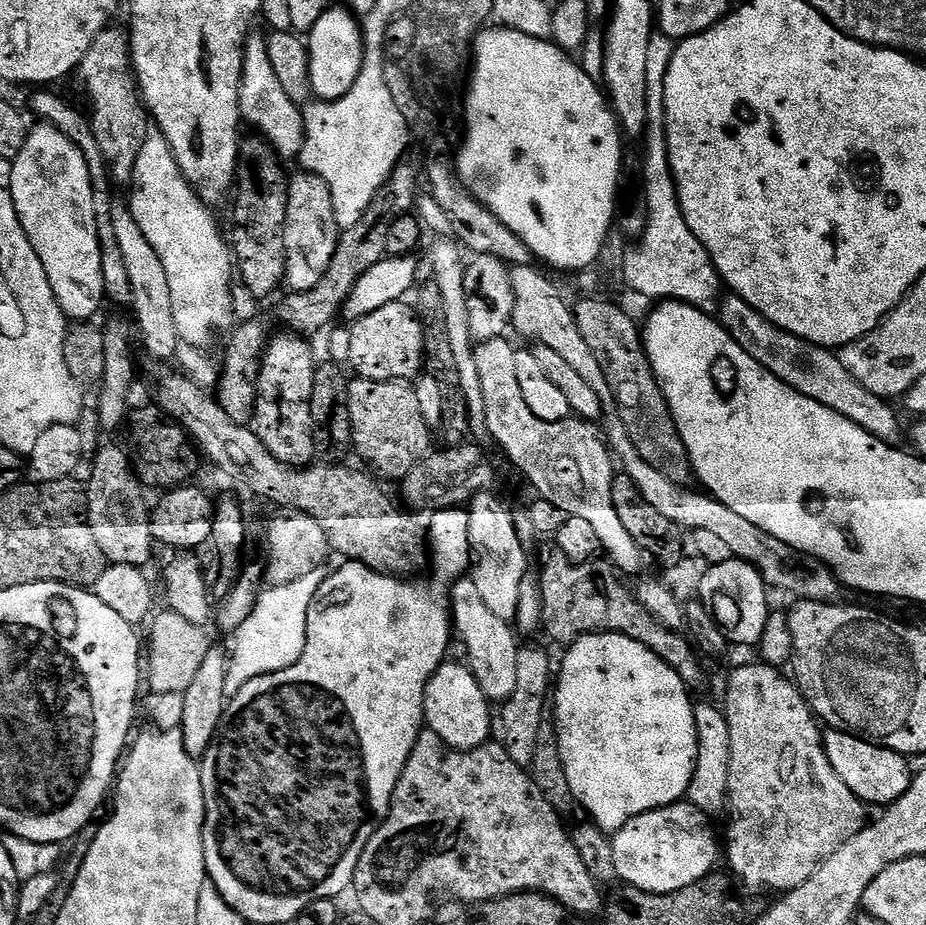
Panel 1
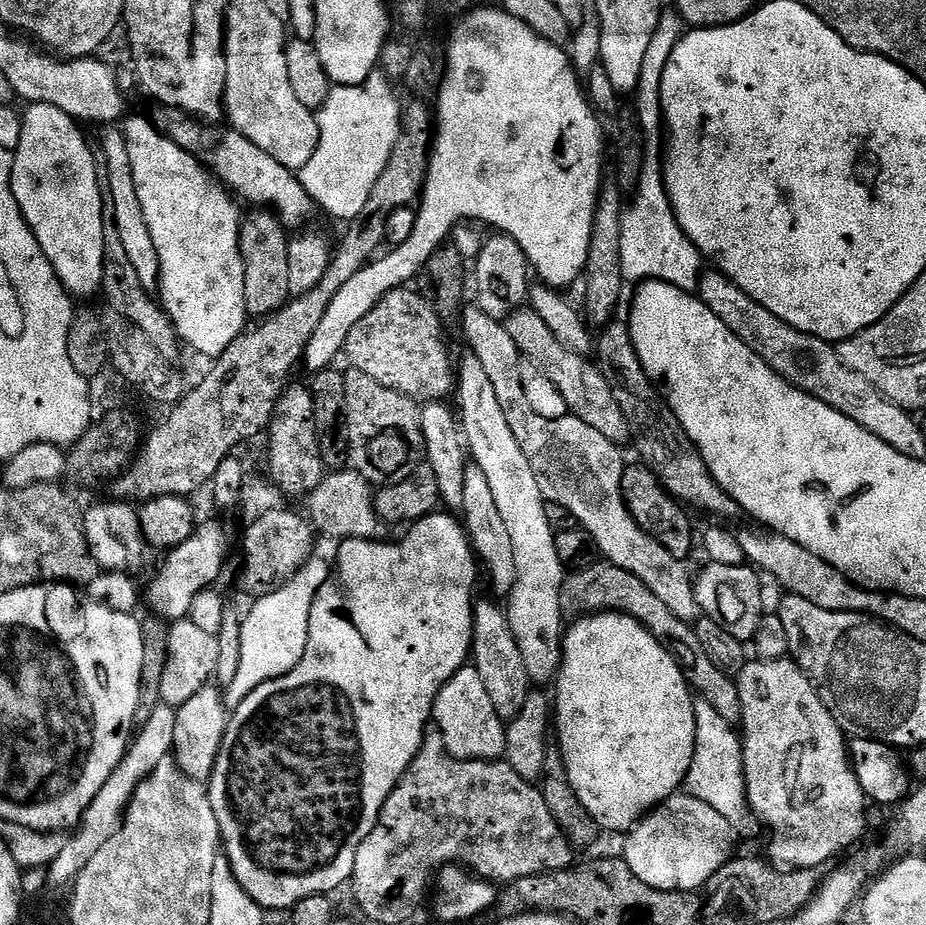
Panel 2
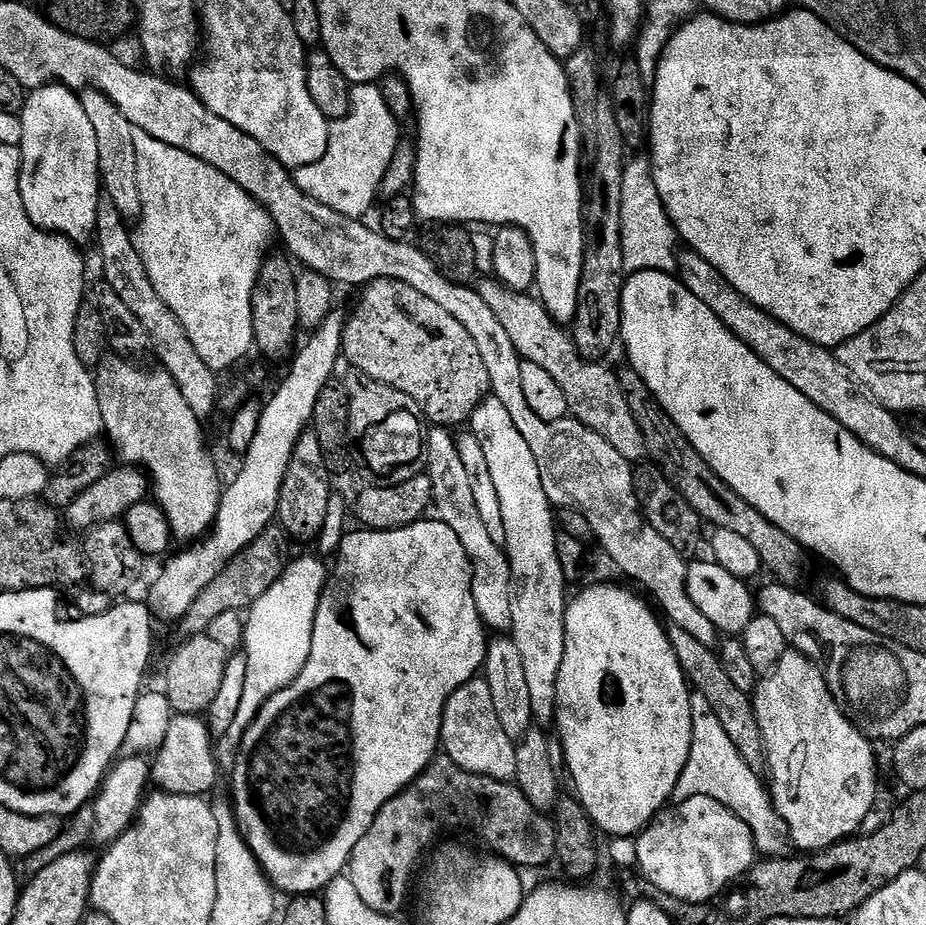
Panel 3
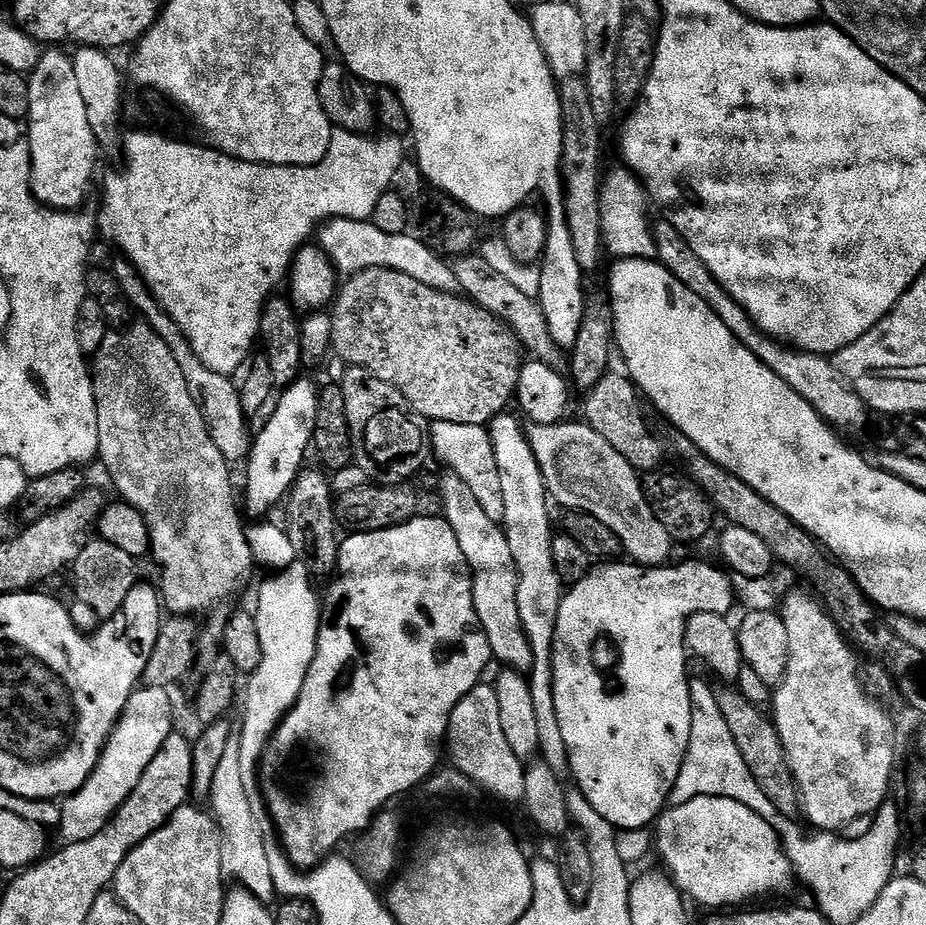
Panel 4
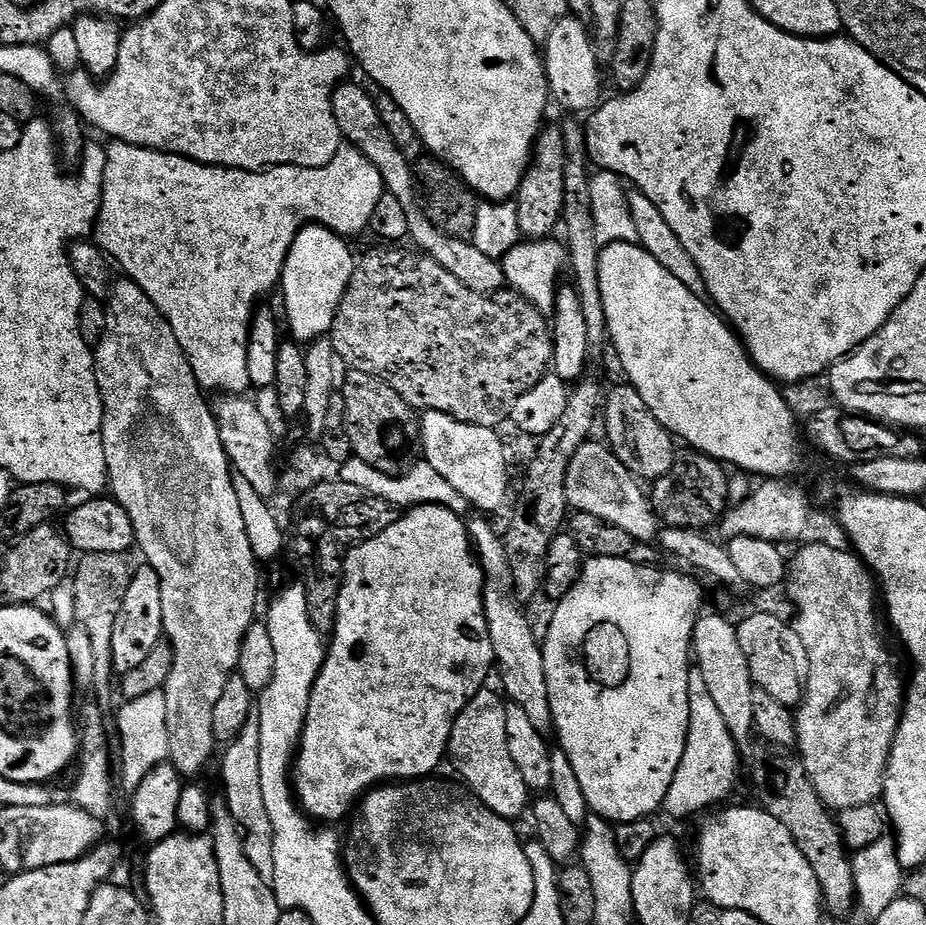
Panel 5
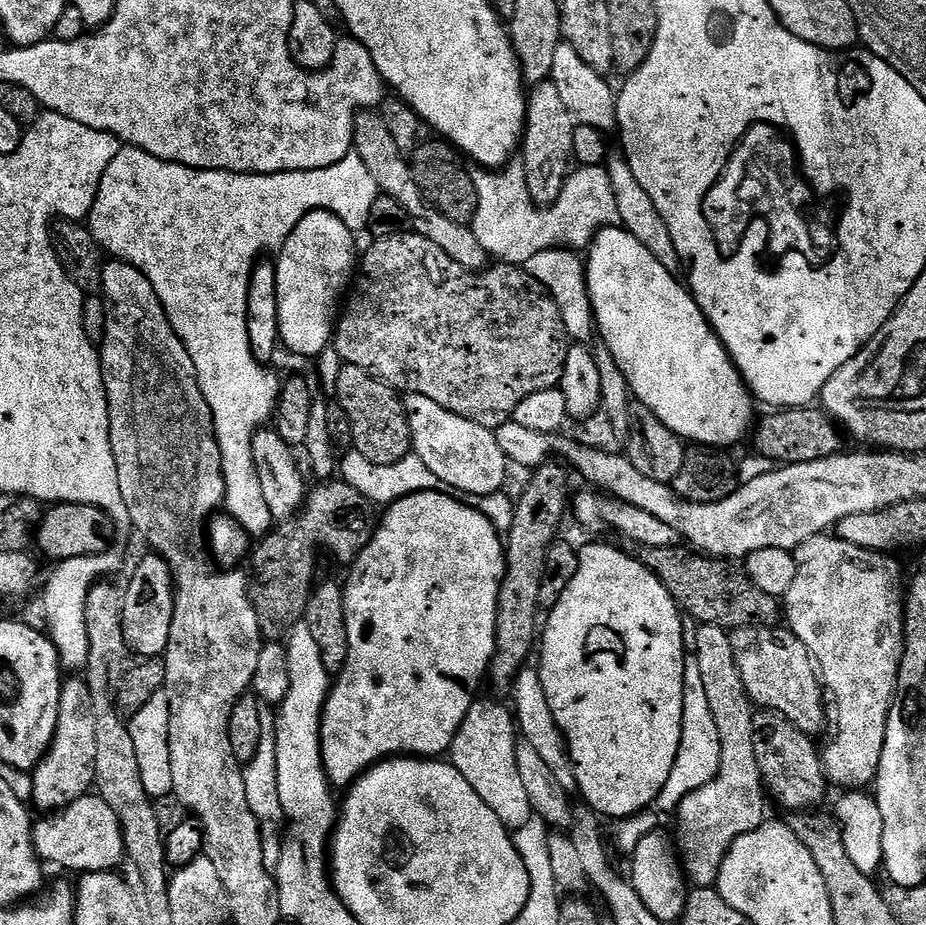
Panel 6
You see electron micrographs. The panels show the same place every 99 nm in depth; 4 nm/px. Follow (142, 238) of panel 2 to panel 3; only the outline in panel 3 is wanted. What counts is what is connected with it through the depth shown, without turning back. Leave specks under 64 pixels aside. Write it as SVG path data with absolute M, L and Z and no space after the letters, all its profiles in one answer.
M89 88L80 96L82 106L86 106L86 115L94 125L94 134L98 141L98 170L103 195L112 199L114 206L118 206L118 214L125 221L136 222L143 214L142 195L138 190L137 157L134 150L133 133L131 122L102 94L97 88Z

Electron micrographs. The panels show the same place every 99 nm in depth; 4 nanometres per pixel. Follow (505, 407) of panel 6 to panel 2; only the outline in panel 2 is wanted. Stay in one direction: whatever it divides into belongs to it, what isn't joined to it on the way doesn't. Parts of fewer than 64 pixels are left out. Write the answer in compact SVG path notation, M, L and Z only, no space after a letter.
M405 286L402 288L395 288L393 292L388 292L386 298L382 298L382 302L378 302L378 306L374 306L374 310L370 310L370 314L366 314L366 318L362 318L362 322L358 322L358 326L354 326L354 330L350 330L350 338L346 342L344 352L346 357L348 356L348 364L351 367L362 370L362 374L370 374L370 378L374 378L374 382L382 382L382 386L386 386L390 390L400 392L403 396L409 396L412 400L417 402L444 402L449 398L448 395L453 395L454 389L458 384L458 376L454 371L452 373L452 356L448 353L448 348L444 345L444 340L440 337L440 323L442 323L442 317L435 307L431 303L428 304L419 296L416 292L411 292L411 287Z

